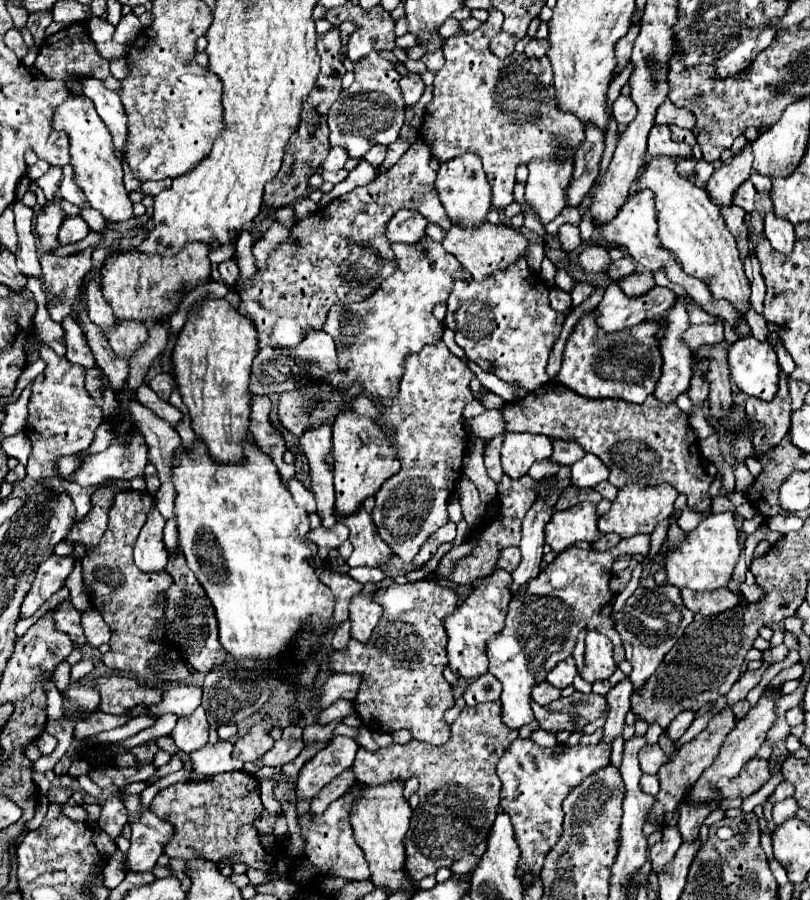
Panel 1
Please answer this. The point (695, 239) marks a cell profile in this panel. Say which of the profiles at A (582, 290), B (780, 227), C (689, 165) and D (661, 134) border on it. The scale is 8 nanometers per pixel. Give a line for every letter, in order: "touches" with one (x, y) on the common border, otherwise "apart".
A: apart
B: apart
C: touches (678, 172)
D: touches (661, 155)

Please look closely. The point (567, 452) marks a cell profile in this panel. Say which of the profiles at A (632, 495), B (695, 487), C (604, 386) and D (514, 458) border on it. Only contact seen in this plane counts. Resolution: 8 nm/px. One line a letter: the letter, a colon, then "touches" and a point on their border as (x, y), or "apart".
A: apart
B: touches (572, 441)
C: apart
D: touches (552, 448)

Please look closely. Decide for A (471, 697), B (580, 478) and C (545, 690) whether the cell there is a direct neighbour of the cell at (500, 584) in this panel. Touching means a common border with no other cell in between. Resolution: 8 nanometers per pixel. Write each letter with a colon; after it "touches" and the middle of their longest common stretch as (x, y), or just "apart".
A: touches (480, 676)
B: apart
C: apart

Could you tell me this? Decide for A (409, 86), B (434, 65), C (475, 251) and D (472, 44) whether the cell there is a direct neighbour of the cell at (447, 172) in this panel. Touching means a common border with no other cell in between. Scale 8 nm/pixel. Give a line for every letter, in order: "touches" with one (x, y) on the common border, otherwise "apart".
A: apart
B: apart
C: touches (468, 227)
D: touches (482, 167)

